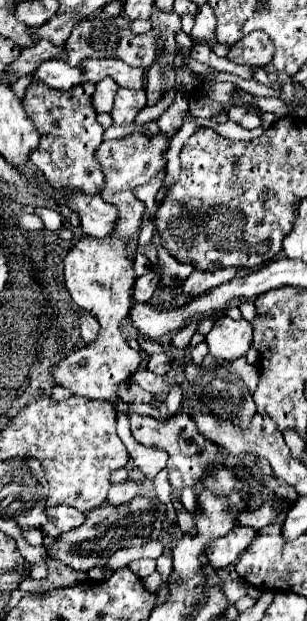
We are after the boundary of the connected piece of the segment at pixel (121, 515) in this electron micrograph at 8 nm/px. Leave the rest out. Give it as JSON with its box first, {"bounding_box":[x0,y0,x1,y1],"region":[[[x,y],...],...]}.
{"bounding_box":[44,499,166,571],"region":[[[132,499],[124,507],[106,503],[106,505],[100,505],[98,509],[92,509],[80,527],[70,529],[68,533],[62,533],[62,537],[56,537],[52,545],[44,547],[46,559],[48,557],[58,559],[76,571],[90,571],[92,567],[98,565],[98,561],[104,559],[102,555],[110,555],[122,547],[134,547],[134,545],[142,545],[152,539],[158,539],[166,523],[166,515],[156,513],[158,507],[146,507],[146,505],[148,505],[146,499]]]}

